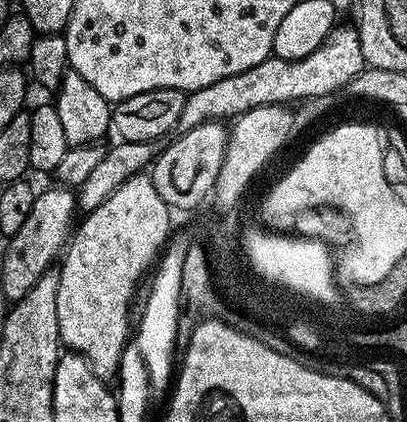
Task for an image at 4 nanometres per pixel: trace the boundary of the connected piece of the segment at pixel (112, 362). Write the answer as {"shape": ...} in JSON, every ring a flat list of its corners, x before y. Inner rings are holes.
{"shape":[[141,172,130,176,98,208,87,211,79,219,58,266,58,332,60,341,73,354,81,354,99,378,112,380,122,360,123,350,130,342,128,309,136,294,140,277,153,269,170,238,173,211,158,196,151,177]]}

